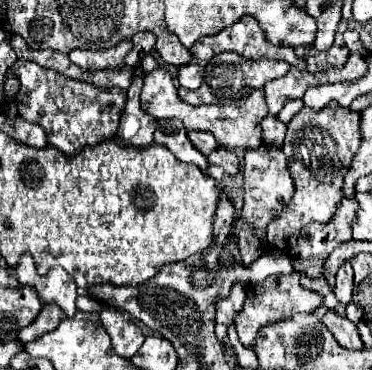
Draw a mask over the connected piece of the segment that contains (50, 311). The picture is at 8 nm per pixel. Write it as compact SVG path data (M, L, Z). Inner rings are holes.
M45 303L43 309L41 309L41 313L37 315L37 319L35 319L31 325L27 325L25 329L21 329L21 333L17 333L17 337L19 337L19 341L23 341L23 343L35 341L35 339L41 337L43 333L53 331L65 317L67 317L67 315L65 315L65 311L63 311L59 305L55 305L55 303Z

